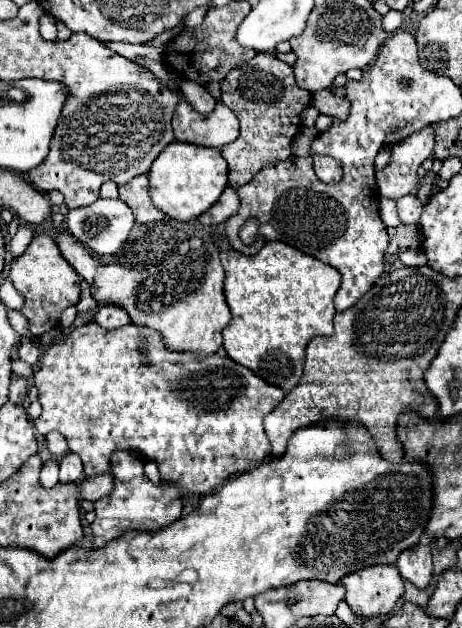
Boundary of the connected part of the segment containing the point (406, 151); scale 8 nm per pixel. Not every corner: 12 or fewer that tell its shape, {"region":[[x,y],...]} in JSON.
{"region":[[433,127],[393,147],[377,173],[379,193],[399,199],[417,185],[417,167],[431,157]]}

